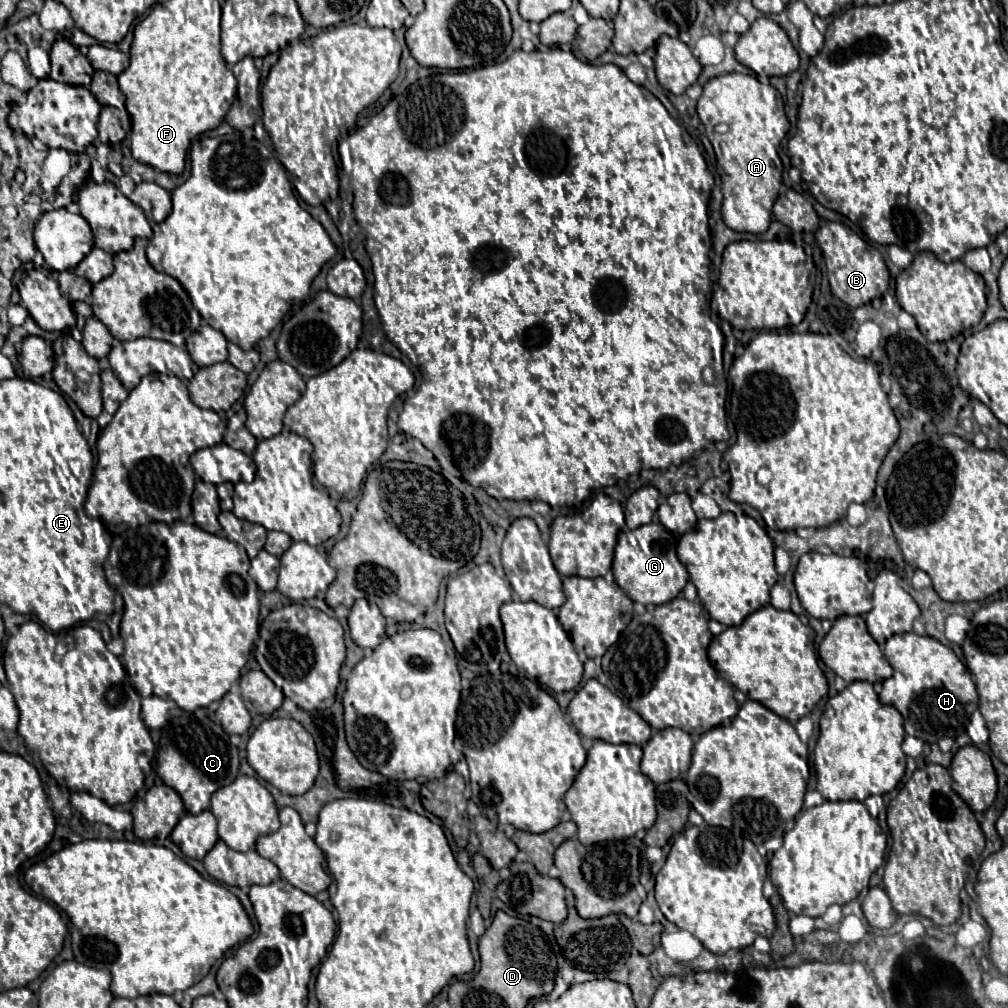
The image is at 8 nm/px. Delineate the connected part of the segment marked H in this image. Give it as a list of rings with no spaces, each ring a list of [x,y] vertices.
[[[914,632],[896,634],[884,646],[884,656],[894,668],[894,674],[884,680],[884,688],[880,692],[880,702],[896,706],[896,710],[904,718],[904,730],[910,736],[916,736],[928,744],[938,742],[940,738],[958,738],[966,732],[972,714],[978,710],[978,692],[972,680],[970,670],[960,662],[960,658],[944,644],[930,636],[918,636]]]

